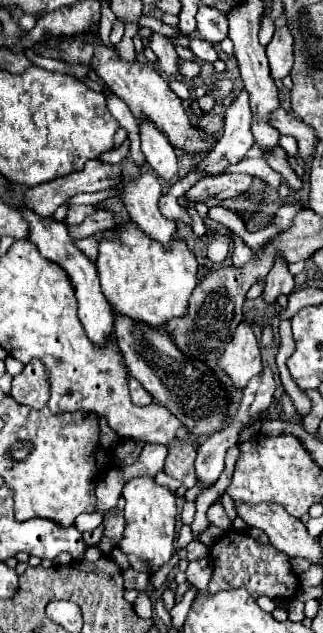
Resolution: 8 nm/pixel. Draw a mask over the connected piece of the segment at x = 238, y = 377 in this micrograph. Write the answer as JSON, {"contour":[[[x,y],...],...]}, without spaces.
{"contour":[[[250,316],[236,328],[234,338],[226,344],[222,356],[218,358],[218,366],[232,380],[232,386],[238,390],[242,390],[250,378],[262,372],[260,348],[252,332],[252,324],[256,318],[258,316]]]}

